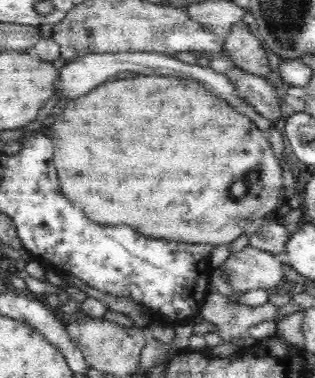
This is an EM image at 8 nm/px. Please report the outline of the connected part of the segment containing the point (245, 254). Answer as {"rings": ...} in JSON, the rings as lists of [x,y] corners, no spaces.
{"rings":[[[248,244],[242,250],[232,252],[219,268],[229,278],[229,284],[232,286],[233,292],[245,293],[257,288],[274,289],[284,278],[283,262],[285,262],[283,257],[277,257],[264,250],[258,250]]]}

